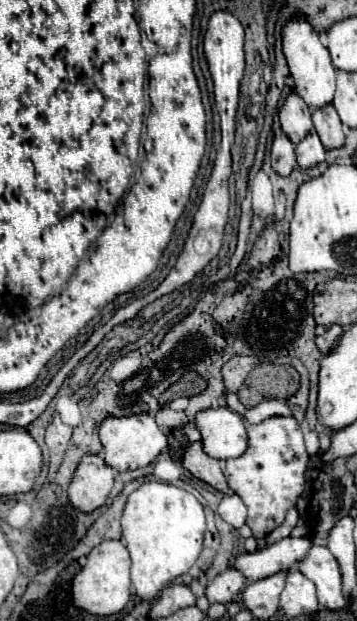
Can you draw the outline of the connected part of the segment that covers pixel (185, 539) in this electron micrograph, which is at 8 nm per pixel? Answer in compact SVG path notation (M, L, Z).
M150 481L130 493L122 513L122 541L132 559L136 595L152 601L172 579L186 573L200 555L206 519L198 499L170 483Z

